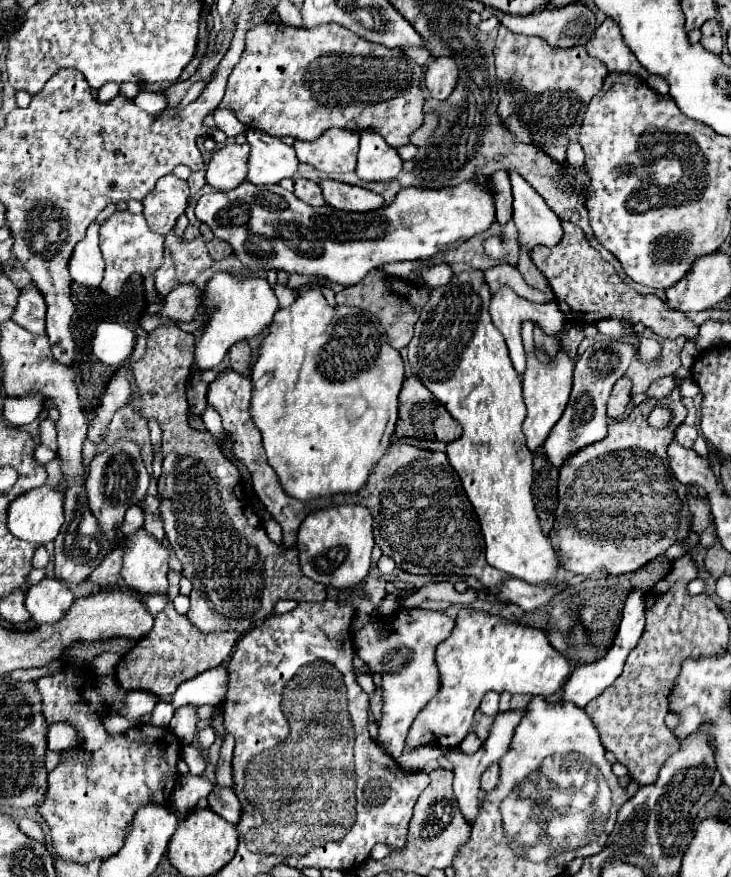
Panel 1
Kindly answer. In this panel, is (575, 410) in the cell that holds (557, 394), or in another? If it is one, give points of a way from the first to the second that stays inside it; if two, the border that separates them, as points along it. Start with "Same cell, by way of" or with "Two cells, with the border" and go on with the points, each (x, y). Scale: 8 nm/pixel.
Two cells, with the border (539, 451), (546, 437), (550, 434), (552, 427), (556, 425), (566, 410), (573, 385), (575, 363)

